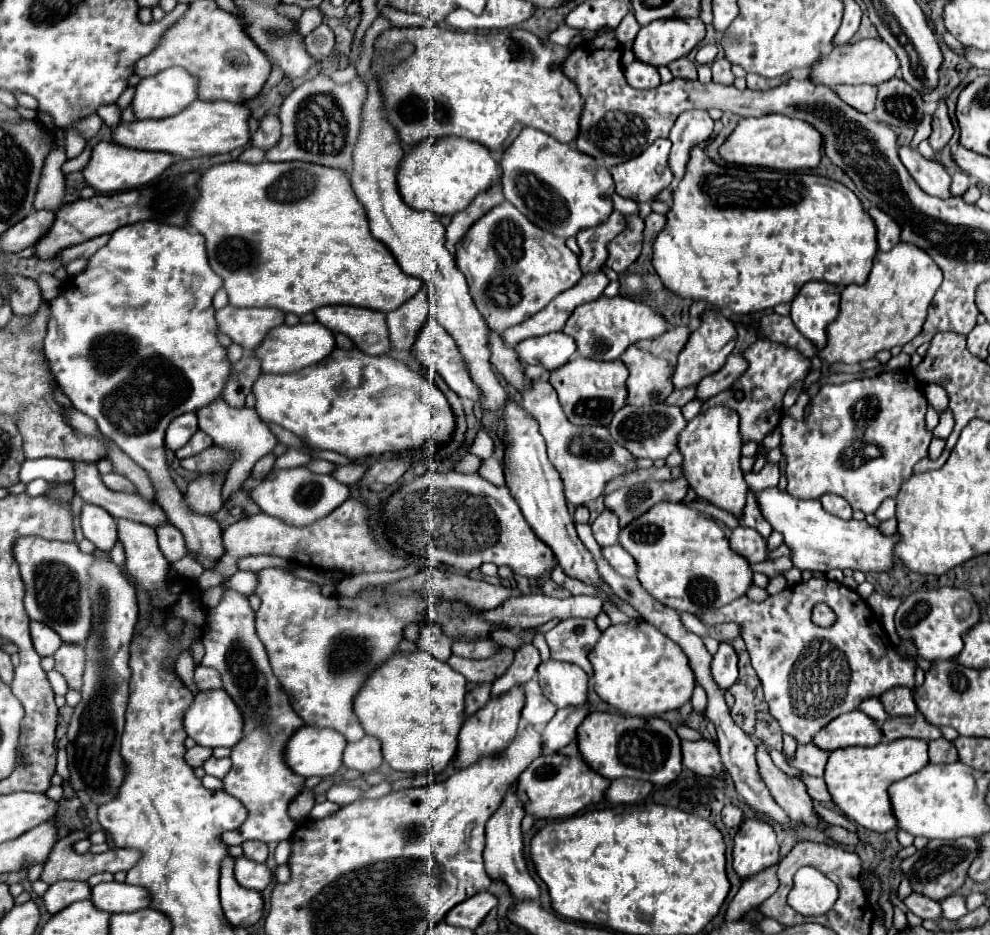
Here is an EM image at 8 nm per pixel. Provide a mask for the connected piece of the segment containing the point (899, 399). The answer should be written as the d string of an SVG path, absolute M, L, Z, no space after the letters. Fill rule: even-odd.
M910 371L880 373L872 379L848 381L842 385L824 385L806 405L804 421L784 417L782 429L782 455L786 457L786 491L800 499L820 499L826 493L844 497L852 509L874 513L886 497L894 497L902 483L910 479L912 467L928 455L932 433L924 427L928 401ZM826 421L836 421L834 429L826 429Z

